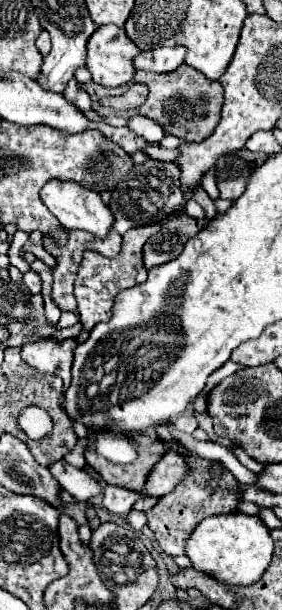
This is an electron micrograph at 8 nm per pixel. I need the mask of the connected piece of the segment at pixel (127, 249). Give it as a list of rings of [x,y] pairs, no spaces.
[[[168,219],[158,221],[158,223],[150,223],[148,227],[136,227],[136,229],[126,231],[122,236],[121,251],[114,259],[108,259],[108,257],[100,255],[100,253],[94,253],[94,251],[84,251],[84,259],[82,259],[82,263],[80,263],[78,277],[76,277],[76,283],[74,283],[74,293],[76,293],[76,301],[78,301],[76,315],[80,317],[84,331],[90,331],[90,329],[92,329],[94,325],[98,325],[102,319],[110,319],[110,315],[112,315],[112,305],[114,305],[114,297],[116,297],[122,289],[136,287],[136,285],[140,285],[140,283],[146,281],[148,269],[144,267],[144,261],[142,261],[142,247],[144,247],[144,243],[146,243],[156,231],[162,229],[162,225],[164,225],[166,221],[168,221]]]

